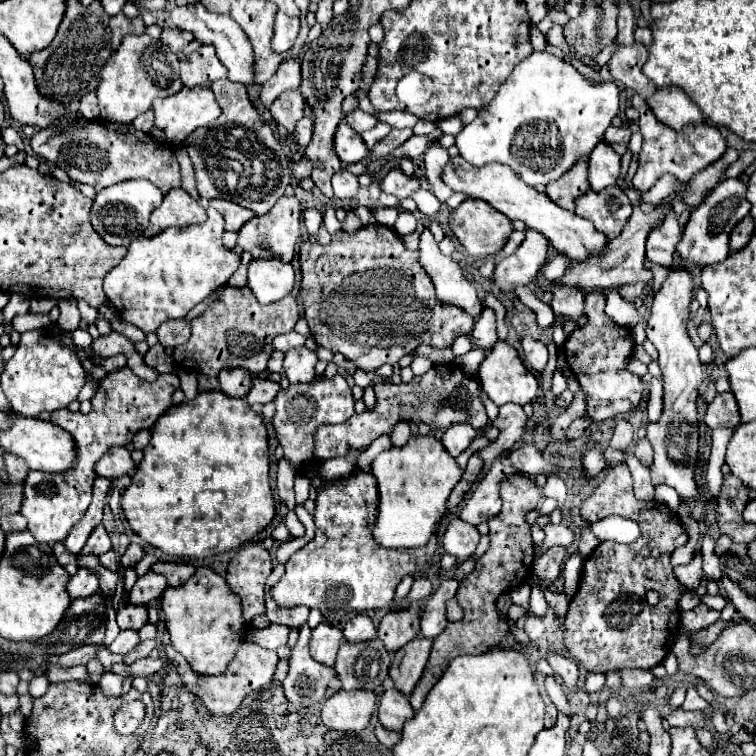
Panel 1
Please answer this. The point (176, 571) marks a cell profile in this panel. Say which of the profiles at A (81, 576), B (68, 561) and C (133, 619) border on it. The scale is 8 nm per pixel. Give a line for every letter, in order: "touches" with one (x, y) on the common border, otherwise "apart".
A: apart
B: apart
C: apart

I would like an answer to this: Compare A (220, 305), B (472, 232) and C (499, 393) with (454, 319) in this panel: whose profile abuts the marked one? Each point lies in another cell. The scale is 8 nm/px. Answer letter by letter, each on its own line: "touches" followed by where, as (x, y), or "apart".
A: touches (300, 306)
B: apart
C: apart

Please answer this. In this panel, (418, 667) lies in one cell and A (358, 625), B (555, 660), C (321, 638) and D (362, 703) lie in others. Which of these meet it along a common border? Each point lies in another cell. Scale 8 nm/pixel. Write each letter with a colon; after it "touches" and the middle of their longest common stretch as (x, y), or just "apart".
A: apart
B: apart
C: apart
D: apart

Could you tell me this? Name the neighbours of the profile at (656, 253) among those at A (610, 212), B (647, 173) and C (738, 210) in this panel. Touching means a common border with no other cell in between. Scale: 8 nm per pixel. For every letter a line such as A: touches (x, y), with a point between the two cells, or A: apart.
A: apart
B: apart
C: touches (679, 240)

